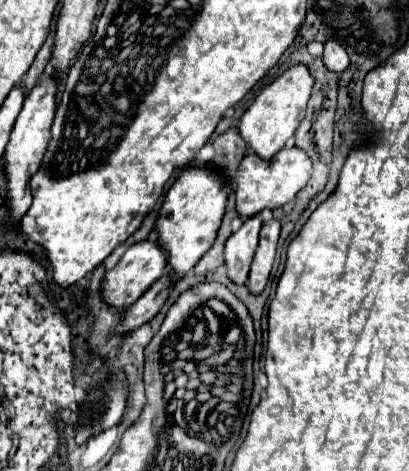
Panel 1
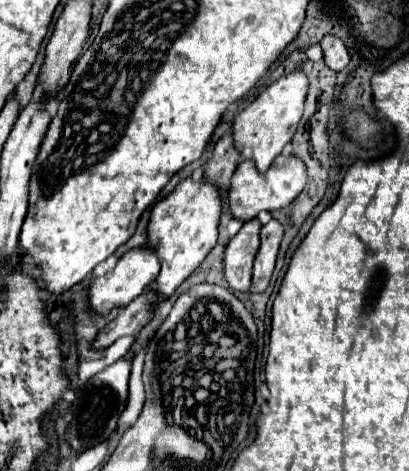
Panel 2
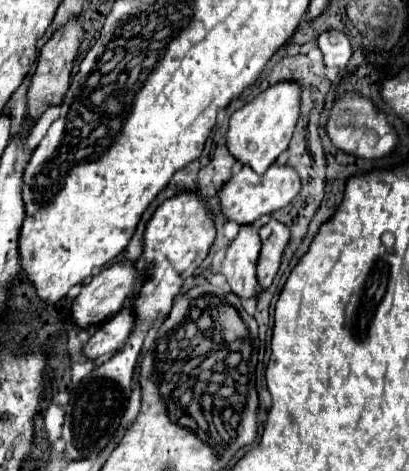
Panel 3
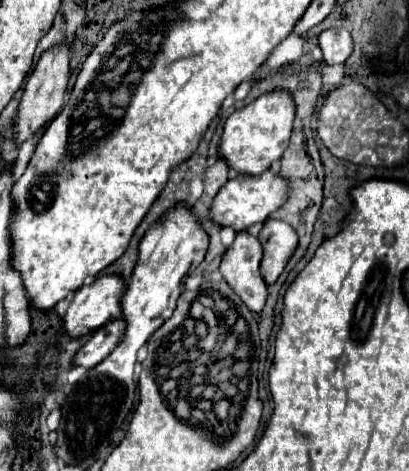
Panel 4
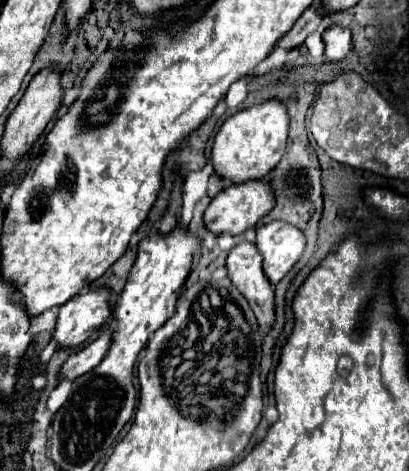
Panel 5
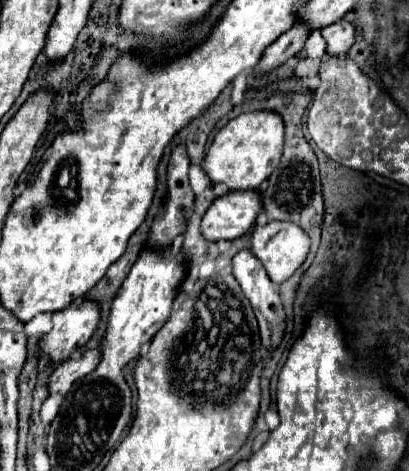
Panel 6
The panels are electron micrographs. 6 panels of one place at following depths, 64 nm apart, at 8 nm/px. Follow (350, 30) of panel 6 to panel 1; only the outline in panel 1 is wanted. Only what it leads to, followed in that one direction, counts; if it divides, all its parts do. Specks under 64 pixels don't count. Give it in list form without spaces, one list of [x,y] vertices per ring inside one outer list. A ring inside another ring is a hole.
[[[330,40],[324,44],[324,66],[328,66],[332,72],[344,72],[348,68],[348,54],[346,50],[336,42],[336,40]]]

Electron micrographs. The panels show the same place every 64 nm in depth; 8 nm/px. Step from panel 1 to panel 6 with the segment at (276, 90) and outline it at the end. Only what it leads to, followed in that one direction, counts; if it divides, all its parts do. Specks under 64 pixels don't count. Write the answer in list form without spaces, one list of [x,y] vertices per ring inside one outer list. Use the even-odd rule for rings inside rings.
[[[254,110],[232,118],[216,136],[202,162],[204,172],[214,184],[226,184],[228,190],[258,188],[276,168],[284,146],[284,122],[276,112]]]

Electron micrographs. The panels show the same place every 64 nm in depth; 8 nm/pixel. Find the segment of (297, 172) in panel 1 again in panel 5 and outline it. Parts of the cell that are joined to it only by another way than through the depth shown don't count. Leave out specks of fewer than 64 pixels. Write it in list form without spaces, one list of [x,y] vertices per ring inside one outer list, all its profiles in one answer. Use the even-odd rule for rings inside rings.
[[[246,180],[244,184],[230,184],[228,188],[224,188],[206,208],[204,222],[216,234],[230,232],[238,236],[246,228],[256,226],[270,210],[272,210],[272,184],[264,180]]]

